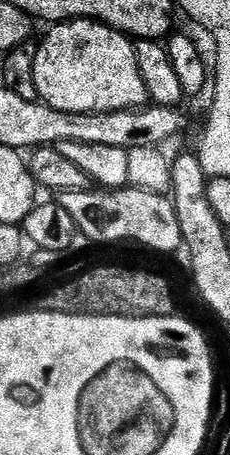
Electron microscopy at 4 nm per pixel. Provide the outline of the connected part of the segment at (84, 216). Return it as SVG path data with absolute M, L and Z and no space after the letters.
M85 188L65 190L58 201L66 212L70 212L77 231L92 242L137 242L140 246L172 254L181 249L184 241L172 199L162 194L131 188L111 192Z

